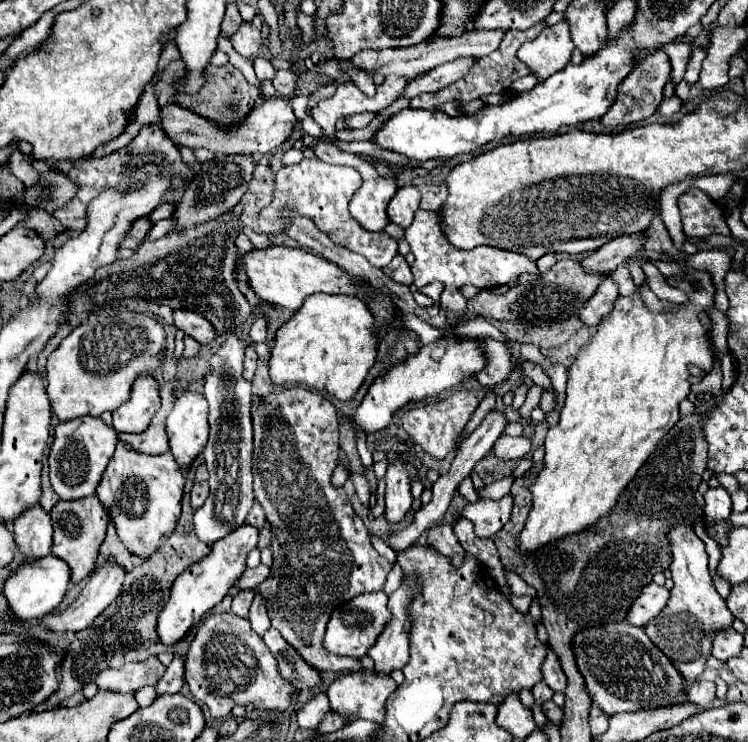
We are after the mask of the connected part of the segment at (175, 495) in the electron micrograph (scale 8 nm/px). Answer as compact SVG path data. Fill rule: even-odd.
M118 441L96 495L110 513L124 547L138 557L150 557L160 547L160 539L174 531L180 517L180 501L184 493L184 477L172 453L146 455L134 451L128 443Z

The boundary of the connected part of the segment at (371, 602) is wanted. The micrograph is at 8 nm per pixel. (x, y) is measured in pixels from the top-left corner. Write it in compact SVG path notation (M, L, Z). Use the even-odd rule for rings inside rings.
M384 591L378 593L366 593L350 599L348 603L340 605L334 609L328 625L326 625L326 635L324 635L324 649L334 653L334 655L348 655L348 657L364 657L368 649L374 645L378 633L382 633L386 621L390 619L390 613L386 609L388 597Z

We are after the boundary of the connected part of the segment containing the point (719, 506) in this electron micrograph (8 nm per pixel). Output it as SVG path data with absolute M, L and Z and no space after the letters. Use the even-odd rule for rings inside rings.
M722 485L716 489L708 489L706 497L706 519L708 521L720 521L720 519L728 519L732 513L732 501L730 501L730 493L728 489L724 489Z

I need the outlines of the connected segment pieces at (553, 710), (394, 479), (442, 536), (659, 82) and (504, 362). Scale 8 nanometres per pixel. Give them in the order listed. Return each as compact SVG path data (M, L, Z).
M546 701L546 703L542 703L542 711L544 711L544 715L546 715L552 723L560 725L560 721L562 721L562 717L564 717L564 711L562 711L554 701Z
M402 459L388 465L386 471L386 521L388 525L398 525L404 521L406 513L412 509L410 477L416 475L416 469Z
M438 523L428 531L428 545L436 547L438 553L452 557L452 563L458 567L464 557L464 549L458 543L458 537L452 531L450 523Z
M654 49L652 53L644 53L632 73L622 81L622 85L618 85L618 101L614 101L614 105L608 109L608 113L600 119L604 127L612 129L612 127L620 127L620 125L628 125L628 123L636 123L642 119L648 119L650 115L654 115L654 111L660 107L662 103L662 91L664 85L670 77L670 59L662 49Z
M486 337L486 343L484 343L486 351L488 351L488 363L486 367L476 375L478 383L484 385L484 387L492 387L492 385L498 385L506 379L508 371L512 369L512 363L510 363L510 355L508 355L508 349L502 341L496 341L492 337Z

